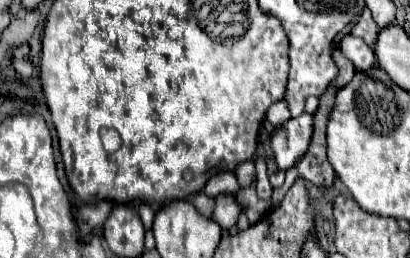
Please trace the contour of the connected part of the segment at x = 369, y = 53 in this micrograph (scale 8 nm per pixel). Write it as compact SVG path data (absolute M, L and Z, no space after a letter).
M346 35L340 43L340 51L354 63L354 67L358 71L362 69L370 69L374 67L376 63L376 55L374 55L374 49L368 47L360 37L354 37L354 35Z

